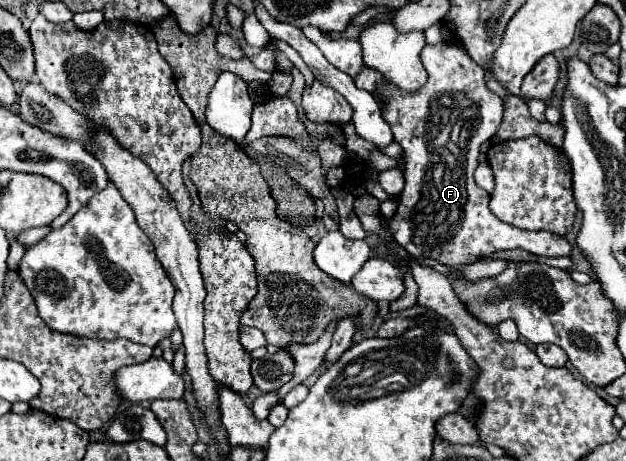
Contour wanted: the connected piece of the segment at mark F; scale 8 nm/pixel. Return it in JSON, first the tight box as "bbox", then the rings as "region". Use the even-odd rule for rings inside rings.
{"bbox":[354,43,572,281],"region":[[[450,43],[428,45],[422,51],[422,63],[428,71],[428,83],[418,93],[406,93],[386,83],[378,71],[370,67],[364,67],[354,79],[356,87],[366,91],[378,89],[384,95],[380,103],[382,117],[390,123],[396,143],[400,143],[406,153],[406,187],[396,195],[400,205],[390,219],[394,239],[414,257],[428,257],[452,267],[448,277],[454,281],[466,281],[458,267],[478,263],[504,249],[526,249],[546,257],[568,257],[572,247],[564,237],[550,231],[526,231],[498,221],[488,207],[490,195],[474,181],[480,145],[494,137],[502,123],[504,109],[502,99],[486,87],[484,69]],[[446,143],[452,143],[452,147],[444,147]]]}

